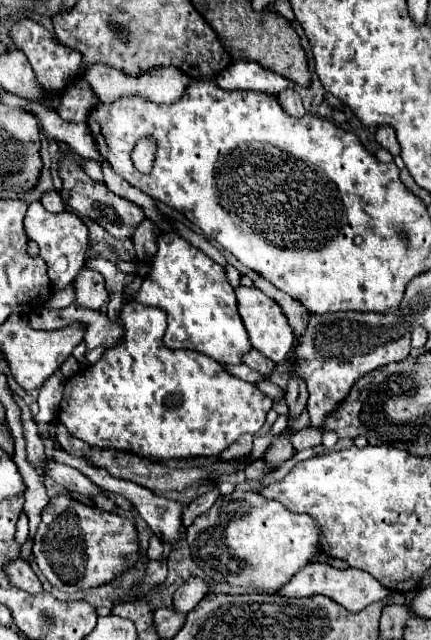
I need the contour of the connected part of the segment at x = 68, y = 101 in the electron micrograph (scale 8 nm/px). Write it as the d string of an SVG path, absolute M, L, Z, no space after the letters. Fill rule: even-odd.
M76 79L64 89L58 113L68 121L88 121L88 115L96 107L96 103L98 99L90 83L86 79Z

